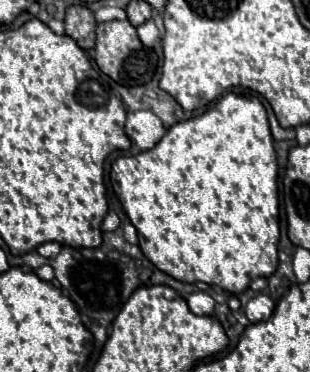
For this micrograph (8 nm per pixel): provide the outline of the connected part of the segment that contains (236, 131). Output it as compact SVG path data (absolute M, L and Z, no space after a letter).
M233 92L225 94L211 110L207 110L203 116L179 122L175 126L171 126L167 130L167 134L159 140L159 144L151 150L145 150L137 156L121 156L115 160L113 168L111 168L111 184L113 190L119 198L119 202L123 204L125 214L129 216L131 224L137 228L139 232L139 246L143 250L143 254L147 256L147 260L151 264L155 264L161 272L173 276L175 280L181 282L205 282L205 284L217 284L223 290L231 292L231 294L241 294L243 290L249 288L249 282L257 276L271 276L277 266L279 266L279 258L277 258L277 244L279 244L279 220L277 220L277 158L275 158L275 148L273 148L273 138L271 138L271 130L269 130L269 122L267 122L267 112L263 108L263 104L257 98L245 98L245 96L237 96Z

